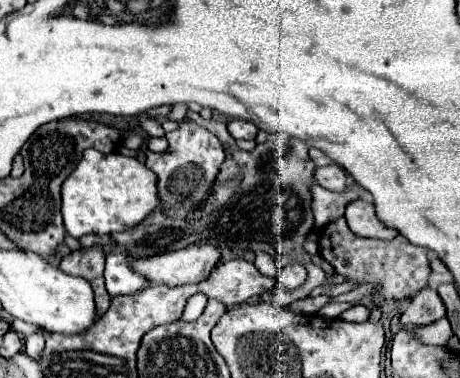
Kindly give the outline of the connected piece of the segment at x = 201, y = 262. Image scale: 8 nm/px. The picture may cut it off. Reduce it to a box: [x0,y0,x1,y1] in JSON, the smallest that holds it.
[130,243,220,285]

